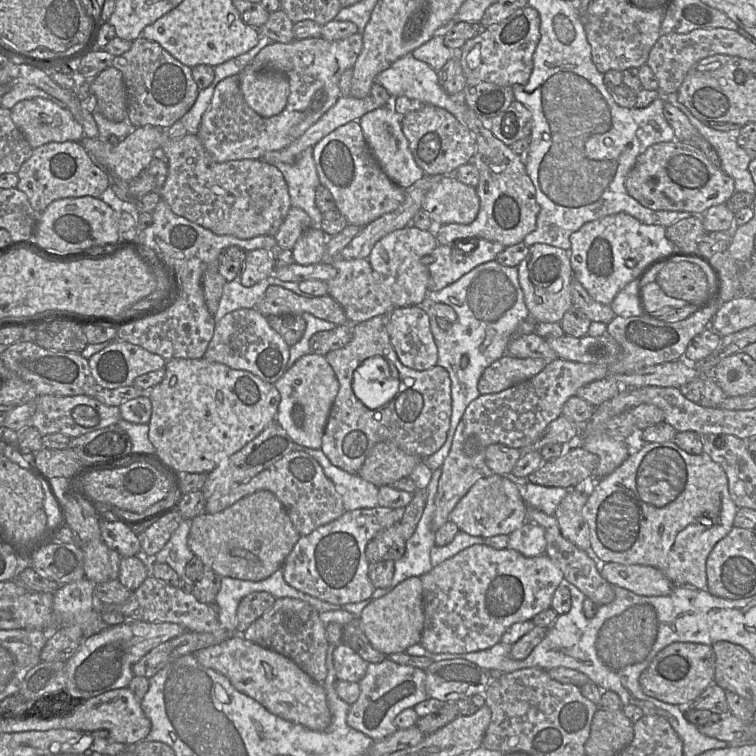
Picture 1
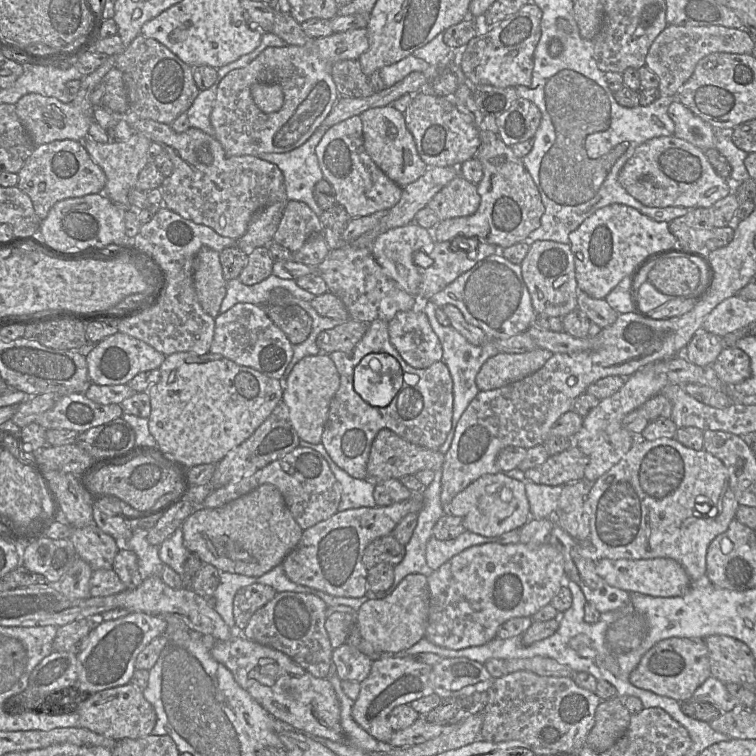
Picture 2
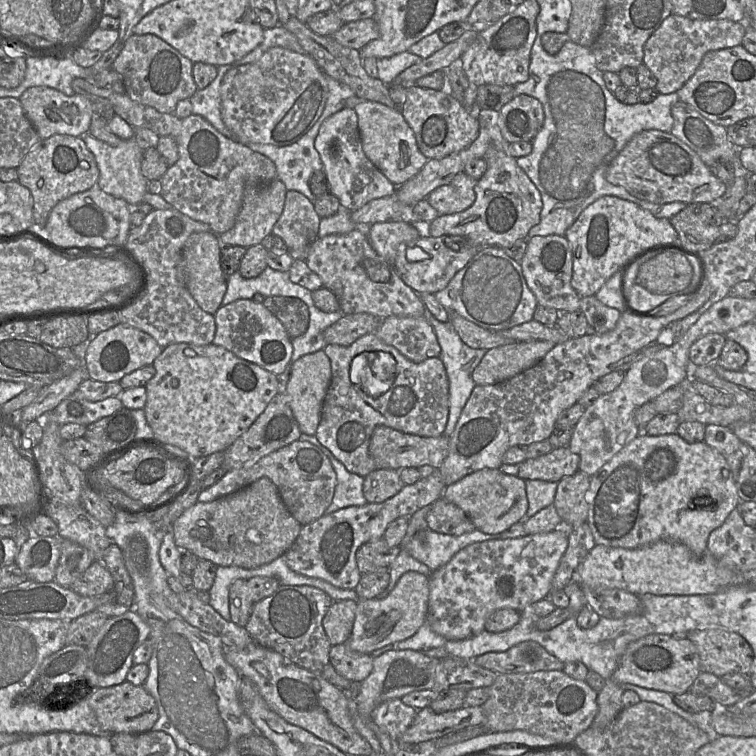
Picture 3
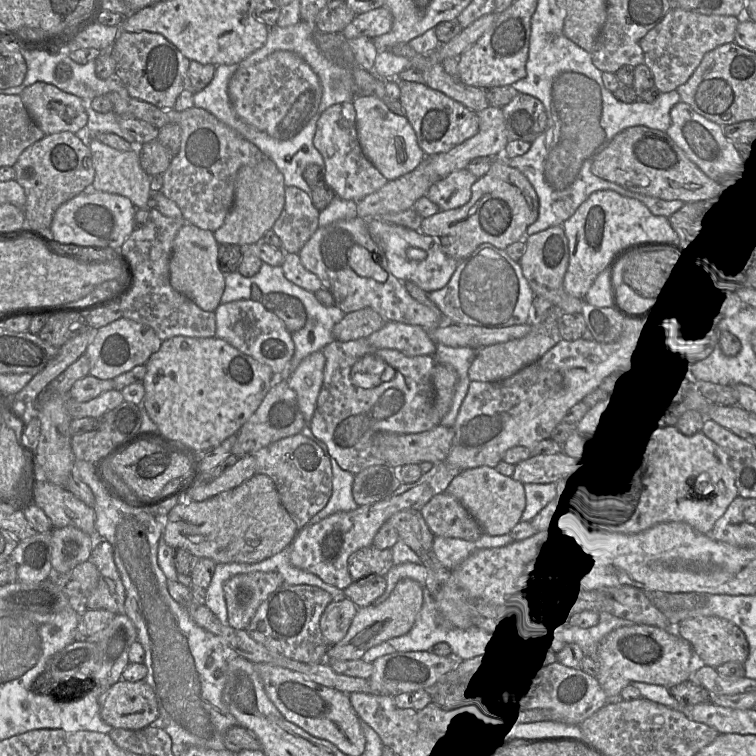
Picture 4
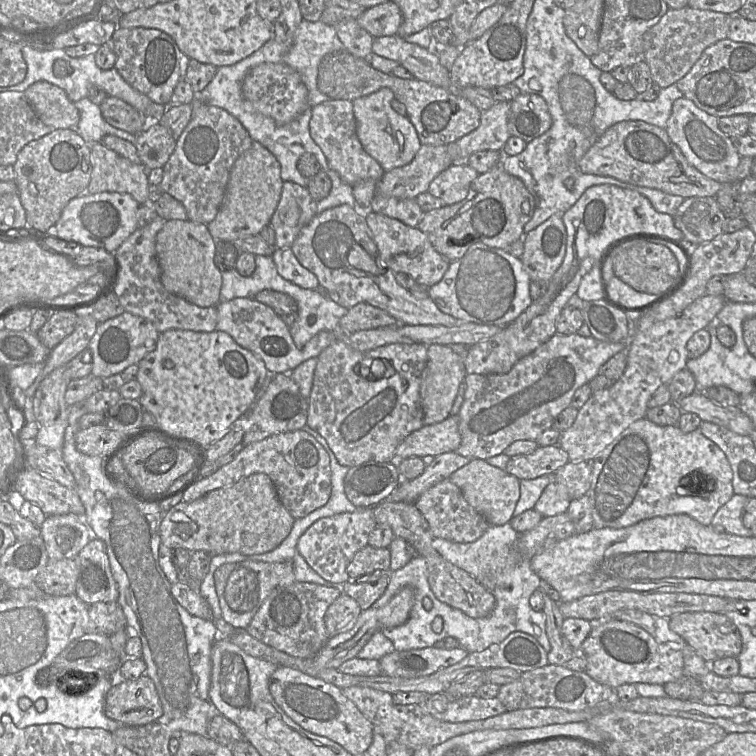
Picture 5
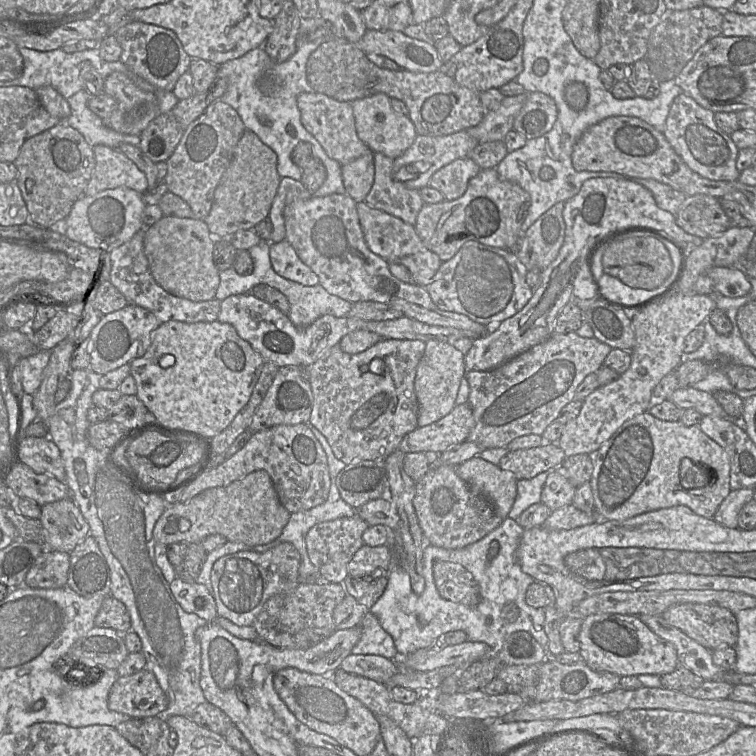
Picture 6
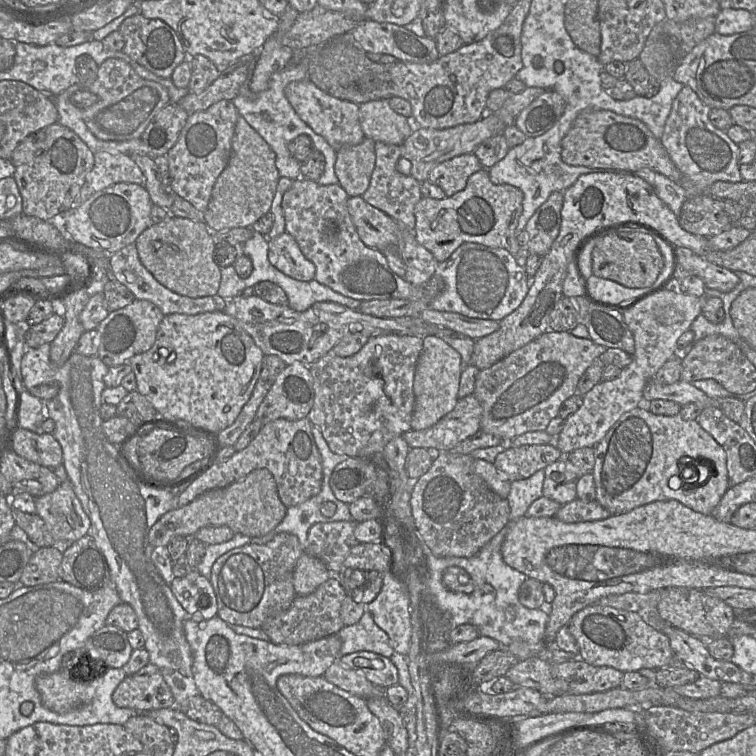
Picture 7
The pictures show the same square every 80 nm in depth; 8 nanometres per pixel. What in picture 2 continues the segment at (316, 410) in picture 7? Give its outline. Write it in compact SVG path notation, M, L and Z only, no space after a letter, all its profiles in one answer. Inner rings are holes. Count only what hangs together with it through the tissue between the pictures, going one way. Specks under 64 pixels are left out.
M384 320L370 322L365 335L350 353L334 351L328 355L335 364L340 384L330 402L321 445L335 464L351 477L368 479L366 466L371 445L381 429L389 429L406 441L431 450L438 450L444 444L451 428L453 412L453 383L446 364L438 361L425 369L416 369L407 364L390 342L388 322ZM370 353L393 356L403 372L403 383L399 391L385 407L371 406L353 387L354 368Z

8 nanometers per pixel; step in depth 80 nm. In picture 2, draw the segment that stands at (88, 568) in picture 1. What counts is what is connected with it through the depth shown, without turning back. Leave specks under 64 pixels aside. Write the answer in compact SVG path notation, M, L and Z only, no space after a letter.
M96 524L72 528L69 540L77 555L87 562L93 571L112 569L118 545L113 537L104 533Z

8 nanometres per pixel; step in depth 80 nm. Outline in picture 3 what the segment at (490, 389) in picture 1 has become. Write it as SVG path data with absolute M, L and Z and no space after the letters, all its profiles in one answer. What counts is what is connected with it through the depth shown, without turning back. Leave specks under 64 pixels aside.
M510 341L486 351L472 372L476 385L508 380L537 364L557 344L551 341Z

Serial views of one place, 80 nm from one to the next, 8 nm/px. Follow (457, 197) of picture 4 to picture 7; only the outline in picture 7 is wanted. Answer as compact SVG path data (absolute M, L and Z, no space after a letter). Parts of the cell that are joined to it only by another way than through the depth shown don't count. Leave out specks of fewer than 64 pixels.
M473 152L462 154L435 166L428 180L452 196L463 190L469 177L481 169L483 165Z

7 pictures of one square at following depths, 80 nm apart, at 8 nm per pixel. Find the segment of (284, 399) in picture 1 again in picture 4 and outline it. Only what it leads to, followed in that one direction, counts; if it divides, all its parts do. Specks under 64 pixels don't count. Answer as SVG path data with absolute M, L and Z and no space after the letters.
M322 351L313 352L300 362L288 378L288 385L296 393L299 409L307 425L316 408L325 362Z

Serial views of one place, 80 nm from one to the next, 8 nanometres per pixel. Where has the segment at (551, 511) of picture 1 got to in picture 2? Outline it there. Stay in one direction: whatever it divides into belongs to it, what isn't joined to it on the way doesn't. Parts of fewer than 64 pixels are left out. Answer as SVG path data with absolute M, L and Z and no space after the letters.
M519 468L503 473L524 483L531 519L553 518L563 486L549 486L528 481Z

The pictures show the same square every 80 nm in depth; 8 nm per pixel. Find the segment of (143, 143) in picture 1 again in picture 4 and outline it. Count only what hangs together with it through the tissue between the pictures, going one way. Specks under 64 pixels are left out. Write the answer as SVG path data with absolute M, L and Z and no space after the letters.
M96 138L91 140L89 147L95 169L92 189L127 197L135 208L150 210L147 201L150 197L151 176L142 169L138 151L119 151Z

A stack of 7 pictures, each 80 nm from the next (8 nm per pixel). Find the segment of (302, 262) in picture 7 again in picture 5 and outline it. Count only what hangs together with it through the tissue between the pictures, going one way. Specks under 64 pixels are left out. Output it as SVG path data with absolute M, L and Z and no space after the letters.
M274 248L271 257L277 272L285 280L304 289L318 288L317 277L299 263L291 248Z

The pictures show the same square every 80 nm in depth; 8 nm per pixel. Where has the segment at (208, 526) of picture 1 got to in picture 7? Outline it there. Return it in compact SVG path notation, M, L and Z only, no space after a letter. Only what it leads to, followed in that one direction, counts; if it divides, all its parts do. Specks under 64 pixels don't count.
M256 469L236 483L207 491L189 504L168 511L151 527L148 539L154 547L166 546L173 537L194 537L205 526L227 526L234 534L261 537L281 523L286 511L279 499L273 475L267 469Z

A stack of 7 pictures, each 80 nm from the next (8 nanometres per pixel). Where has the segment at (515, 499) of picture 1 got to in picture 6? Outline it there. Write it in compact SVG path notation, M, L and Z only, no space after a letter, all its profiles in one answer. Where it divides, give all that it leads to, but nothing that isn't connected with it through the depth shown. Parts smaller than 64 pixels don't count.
M473 457L456 467L458 476L476 493L486 497L502 519L508 517L517 494L517 479L480 457Z

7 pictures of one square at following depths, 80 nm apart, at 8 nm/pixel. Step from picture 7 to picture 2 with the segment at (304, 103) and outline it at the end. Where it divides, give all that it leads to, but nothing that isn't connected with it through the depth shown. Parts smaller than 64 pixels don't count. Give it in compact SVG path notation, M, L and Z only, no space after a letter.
M359 116L327 129L316 146L316 156L323 178L333 187L336 203L345 208L350 218L388 211L401 199L402 187L389 179L366 153Z

